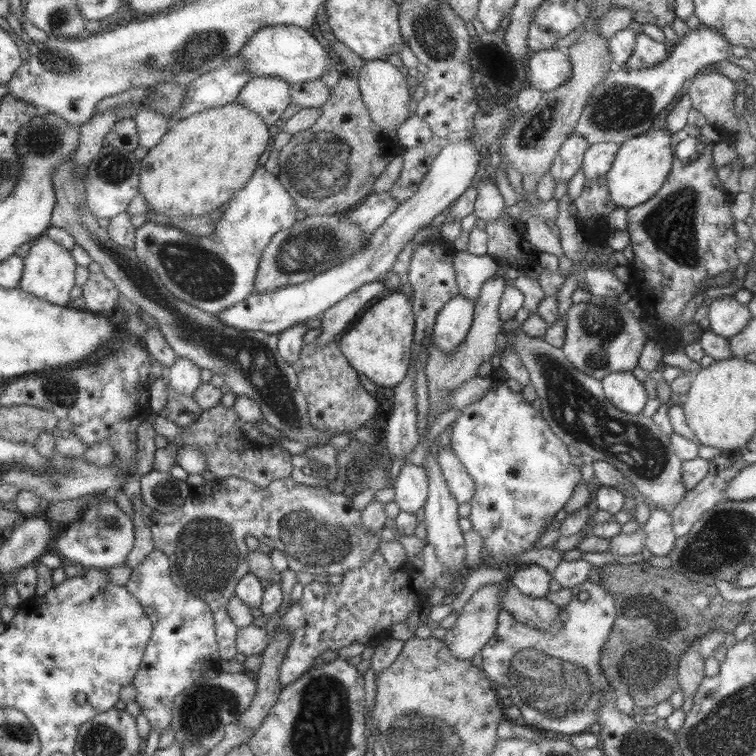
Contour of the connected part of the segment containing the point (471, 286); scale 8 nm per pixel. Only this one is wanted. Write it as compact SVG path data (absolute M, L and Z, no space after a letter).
M455 251L452 254L452 268L456 273L458 294L475 304L482 285L495 276L498 264L487 255L474 256L466 251Z

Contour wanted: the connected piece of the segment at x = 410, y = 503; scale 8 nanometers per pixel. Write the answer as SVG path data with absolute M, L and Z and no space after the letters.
M407 462L403 464L391 486L393 502L404 511L415 515L425 505L428 492L428 480L420 466Z

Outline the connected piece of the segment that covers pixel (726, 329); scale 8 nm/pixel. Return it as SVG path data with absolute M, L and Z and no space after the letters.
M733 295L716 298L708 305L708 309L704 324L713 333L727 340L741 332L747 321L752 318L746 306L739 304Z

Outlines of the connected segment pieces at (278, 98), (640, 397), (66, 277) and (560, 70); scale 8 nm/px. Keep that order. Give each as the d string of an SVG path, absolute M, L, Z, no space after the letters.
M251 77L238 92L235 103L249 109L259 115L267 126L273 126L274 122L283 114L283 110L290 104L289 83L279 77Z
M631 371L611 372L600 381L605 399L627 414L640 414L651 392L647 384L636 380Z
M42 234L31 242L28 254L23 258L23 263L18 290L36 296L36 298L50 304L55 304L60 308L66 308L71 300L70 291L75 286L76 265L70 252Z
M541 49L530 53L528 59L530 86L542 91L553 90L571 76L571 63L565 51Z

